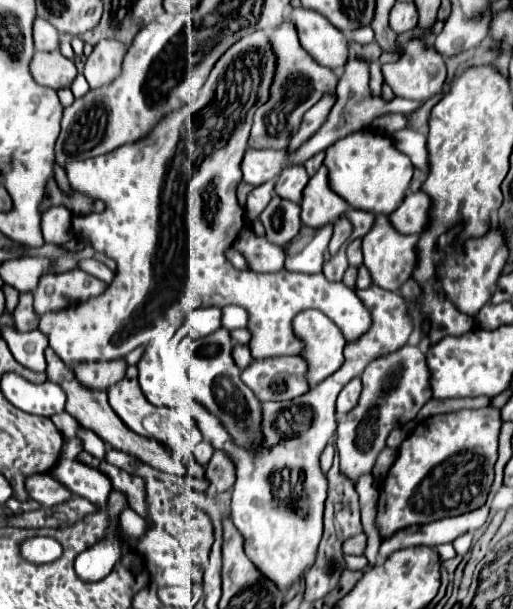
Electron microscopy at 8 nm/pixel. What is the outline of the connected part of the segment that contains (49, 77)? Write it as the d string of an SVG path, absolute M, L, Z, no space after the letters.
M36 52L30 62L30 74L34 80L48 88L70 88L78 70L72 60L60 52Z

